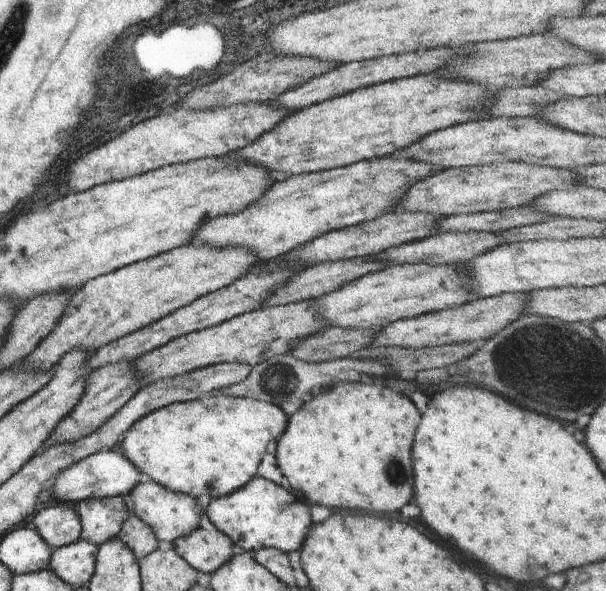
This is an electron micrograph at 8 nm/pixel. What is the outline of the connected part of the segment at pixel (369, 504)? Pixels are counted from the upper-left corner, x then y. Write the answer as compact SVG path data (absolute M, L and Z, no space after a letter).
M370 380L340 381L318 390L302 408L288 418L288 426L276 441L276 460L289 480L291 491L305 502L340 506L366 514L392 514L406 506L414 494L412 446L414 432L421 421L416 405L399 391L377 386Z

